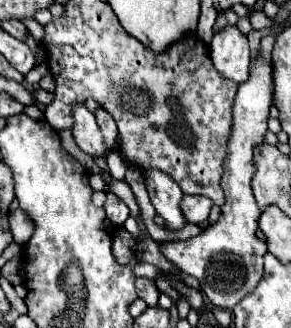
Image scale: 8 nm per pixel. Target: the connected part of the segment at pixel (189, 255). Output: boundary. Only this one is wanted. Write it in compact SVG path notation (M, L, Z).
M259 56L255 66L251 68L249 80L239 84L235 104L233 104L233 130L229 140L229 154L225 158L225 174L223 174L223 190L227 202L221 208L221 218L209 226L203 234L177 240L177 242L159 242L161 254L179 266L183 272L195 276L201 282L201 292L207 302L213 306L231 310L255 284L263 274L263 256L267 246L263 240L257 240L257 220L261 210L251 192L251 176L253 176L253 146L264 142L265 130L268 128L269 106L273 100L273 68L263 62Z

